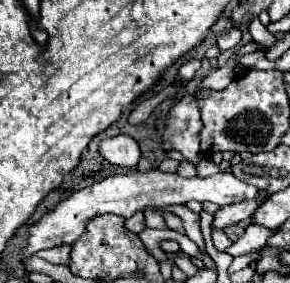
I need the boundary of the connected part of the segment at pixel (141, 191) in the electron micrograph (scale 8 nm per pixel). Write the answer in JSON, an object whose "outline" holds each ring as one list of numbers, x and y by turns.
{"outline":[[131,170,127,174,115,174,107,176,101,182,73,192,69,198,61,200,51,212,43,216,37,224,31,226,27,246,23,250,25,258,31,258,39,250,61,246,61,244,73,244,83,232,85,226,91,222,91,218,99,214,117,214,123,218,133,216,137,210,145,210,149,206,171,206,171,204,187,204,189,200,197,202,215,202,219,206,227,204,237,204,243,200,257,200,259,190,247,182,241,182,229,172,219,172,207,178,193,176,193,178,183,178,179,174,165,174,161,170,149,170,149,172,139,172]]}

